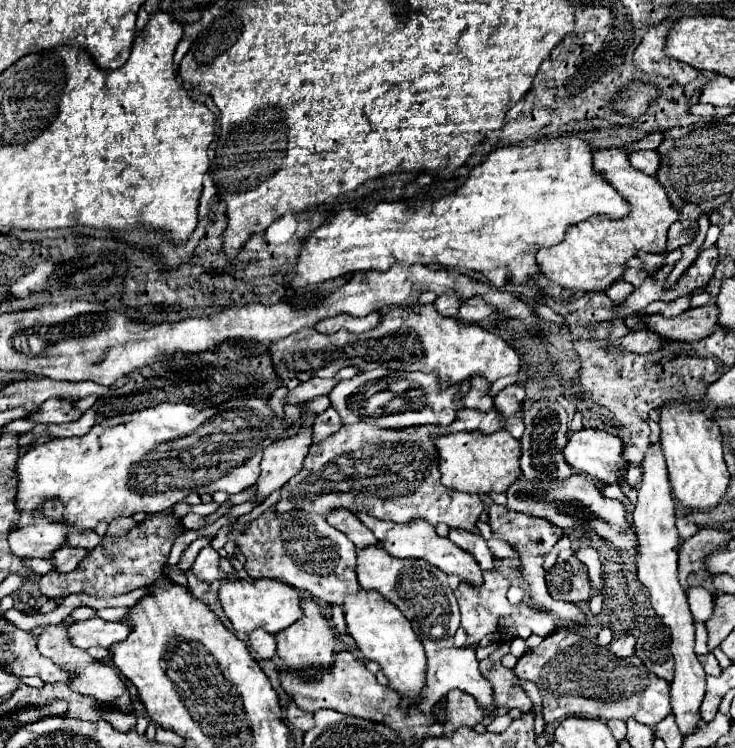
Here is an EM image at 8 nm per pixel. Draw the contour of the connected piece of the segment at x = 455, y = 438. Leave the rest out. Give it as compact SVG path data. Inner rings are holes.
M500 429L492 435L480 431L458 431L432 437L438 457L442 483L454 491L464 493L504 493L508 483L520 475L520 443L506 431Z

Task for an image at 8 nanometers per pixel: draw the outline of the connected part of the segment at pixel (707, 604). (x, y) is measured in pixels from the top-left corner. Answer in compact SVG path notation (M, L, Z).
M690 587L686 589L686 595L688 595L688 605L694 615L694 621L706 621L712 615L714 595L702 587Z

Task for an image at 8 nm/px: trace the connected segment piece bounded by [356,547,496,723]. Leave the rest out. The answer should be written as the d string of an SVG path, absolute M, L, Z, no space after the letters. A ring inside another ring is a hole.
M364 547L358 551L358 565L356 565L358 583L362 589L374 589L382 593L390 603L394 603L416 629L422 629L422 643L428 657L426 667L426 683L422 691L420 709L426 713L430 723L436 720L432 707L450 691L460 689L476 699L486 715L494 715L494 697L492 685L484 679L478 671L476 653L470 647L456 647L454 633L460 627L460 611L454 597L454 591L448 587L448 575L422 559L396 559L388 555L382 547Z

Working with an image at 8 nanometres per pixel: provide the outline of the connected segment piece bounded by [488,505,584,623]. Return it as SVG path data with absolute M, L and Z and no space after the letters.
M492 505L488 513L490 513L490 525L492 525L494 537L508 541L508 543L514 545L516 551L520 553L520 561L522 561L522 565L524 565L522 577L528 581L528 589L530 589L530 597L532 597L534 607L552 613L552 615L554 615L556 619L560 619L560 621L580 621L580 623L582 623L582 621L584 621L584 615L582 615L582 611L578 609L578 605L552 599L552 595L548 593L548 589L546 589L546 585L544 585L544 569L542 569L544 557L546 557L546 555L550 553L550 549L558 543L558 539L564 535L564 531L562 531L560 527L556 527L554 523L548 523L546 519L528 517L528 515L524 515L524 513L512 511L512 509L504 507L504 505Z

